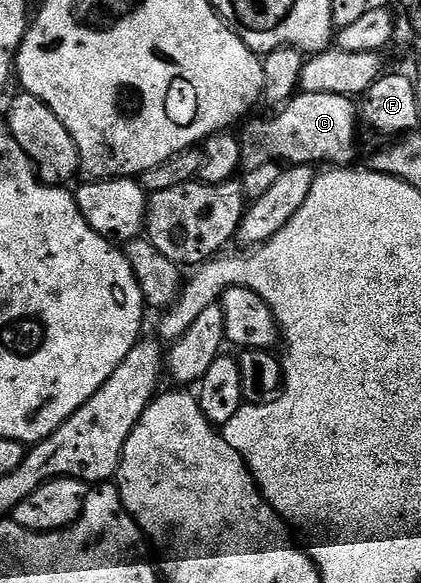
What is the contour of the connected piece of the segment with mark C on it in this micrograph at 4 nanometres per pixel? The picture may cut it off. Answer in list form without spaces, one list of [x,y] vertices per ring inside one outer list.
[[[299,91],[279,108],[282,109],[271,120],[254,120],[251,124],[241,125],[243,169],[249,170],[275,162],[285,162],[290,166],[318,166],[321,160],[327,160],[330,166],[350,166],[355,163],[360,112],[351,97]]]

